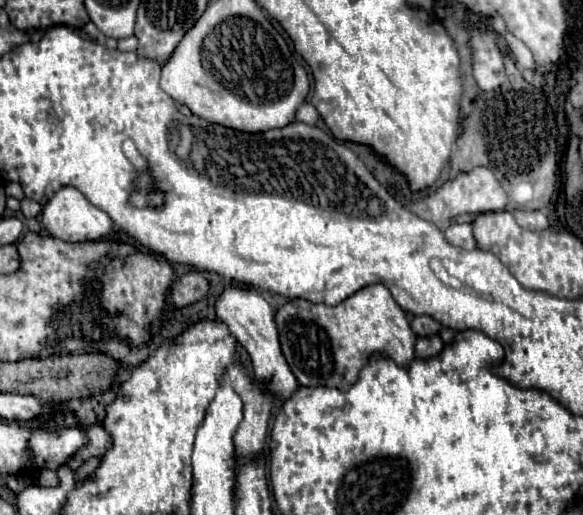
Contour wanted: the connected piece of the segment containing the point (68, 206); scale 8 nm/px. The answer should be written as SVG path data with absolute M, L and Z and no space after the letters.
M61 187L53 199L43 207L43 213L41 213L41 223L45 225L45 229L61 239L61 241L67 241L67 243L85 243L85 241L97 241L101 237L107 237L113 229L113 221L111 217L95 207L79 189L75 187Z

